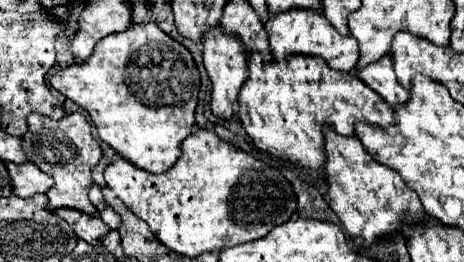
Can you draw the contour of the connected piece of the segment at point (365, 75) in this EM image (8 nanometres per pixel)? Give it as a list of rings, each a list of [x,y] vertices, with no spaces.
[[[385,55],[379,61],[369,63],[363,69],[357,67],[353,73],[367,87],[377,91],[387,103],[391,103],[391,107],[395,107],[397,103],[405,103],[407,89],[403,89],[395,79],[395,69],[393,69],[393,57],[391,55]]]

